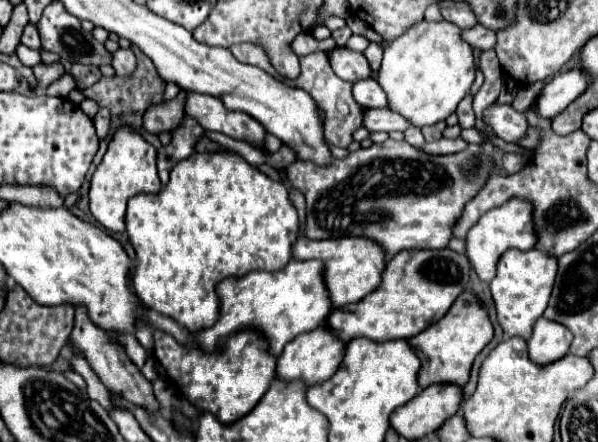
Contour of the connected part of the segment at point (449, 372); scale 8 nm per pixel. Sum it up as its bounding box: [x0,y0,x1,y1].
[409,292,493,390]

